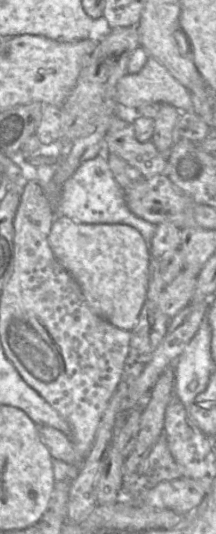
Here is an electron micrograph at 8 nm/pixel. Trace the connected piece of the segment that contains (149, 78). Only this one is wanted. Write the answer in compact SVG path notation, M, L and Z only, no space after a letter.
M148 57L143 68L134 74L125 74L116 85L116 102L137 110L148 103L168 103L179 112L192 110L189 91L155 58Z

